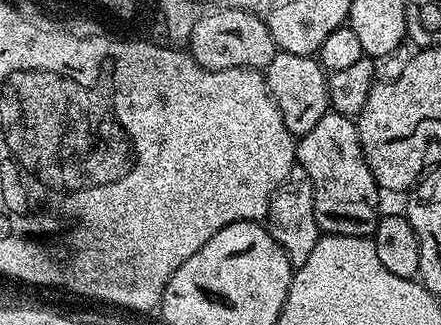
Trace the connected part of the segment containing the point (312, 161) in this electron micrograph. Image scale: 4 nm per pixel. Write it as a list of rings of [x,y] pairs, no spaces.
[[[329,110],[327,115],[310,129],[310,133],[299,136],[296,145],[296,162],[306,169],[306,177],[310,177],[314,189],[314,217],[318,221],[321,232],[326,235],[346,235],[348,237],[368,237],[376,230],[376,220],[380,207],[381,188],[377,187],[374,177],[364,160],[362,145],[358,137],[355,122],[347,115],[339,115]]]

